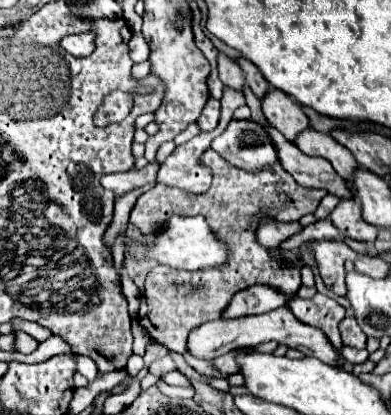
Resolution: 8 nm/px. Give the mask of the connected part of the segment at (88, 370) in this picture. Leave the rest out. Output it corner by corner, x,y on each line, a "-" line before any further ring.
75,355
75,361
77,361
77,371
81,375
85,375
87,381
89,381
89,385
91,385
95,381
95,375
97,375
95,363
91,361
91,357
85,357
85,355

